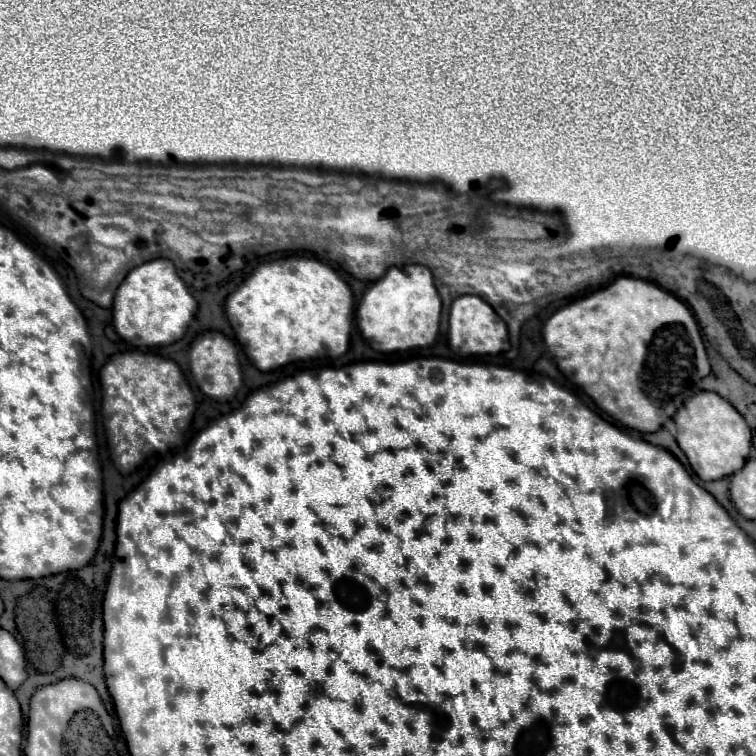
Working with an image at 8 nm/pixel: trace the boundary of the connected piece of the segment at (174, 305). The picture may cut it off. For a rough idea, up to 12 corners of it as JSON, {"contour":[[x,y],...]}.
{"contour":[[168,259],[134,267],[114,329],[136,349],[178,341],[196,313]]}

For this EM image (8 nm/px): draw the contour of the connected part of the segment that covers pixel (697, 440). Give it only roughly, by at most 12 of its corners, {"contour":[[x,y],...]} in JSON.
{"contour":[[718,393],[676,411],[676,441],[702,481],[740,471],[750,427]]}

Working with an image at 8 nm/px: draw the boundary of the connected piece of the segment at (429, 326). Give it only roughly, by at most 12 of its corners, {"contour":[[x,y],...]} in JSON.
{"contour":[[390,267],[356,311],[380,353],[428,347],[440,295],[428,267]]}

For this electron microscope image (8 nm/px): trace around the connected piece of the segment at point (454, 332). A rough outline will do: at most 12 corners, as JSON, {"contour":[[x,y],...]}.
{"contour":[[478,295],[450,309],[448,341],[466,355],[508,349],[508,327]]}

